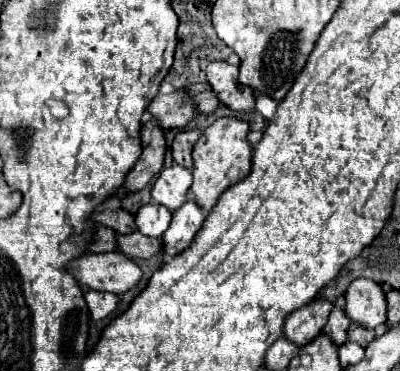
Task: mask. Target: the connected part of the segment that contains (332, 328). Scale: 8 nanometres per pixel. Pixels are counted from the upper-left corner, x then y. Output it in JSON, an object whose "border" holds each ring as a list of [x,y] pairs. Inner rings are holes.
{"border":[[[334,308],[332,310],[332,316],[330,316],[330,320],[328,320],[328,324],[324,326],[324,334],[336,344],[336,346],[342,346],[346,340],[348,340],[348,336],[346,336],[346,328],[350,326],[350,320],[348,320],[348,316],[344,314],[344,310],[340,310],[340,308]]]}

